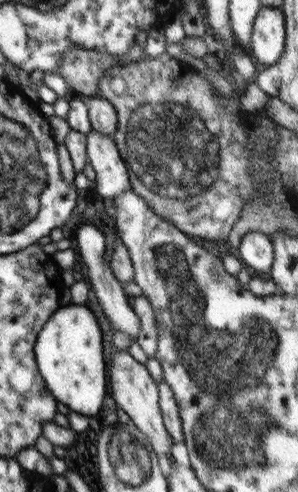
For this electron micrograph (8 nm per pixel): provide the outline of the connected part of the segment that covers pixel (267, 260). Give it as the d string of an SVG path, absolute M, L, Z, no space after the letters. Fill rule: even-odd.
M248 232L242 237L240 247L241 262L248 269L268 273L274 262L274 251L271 237L262 232Z

